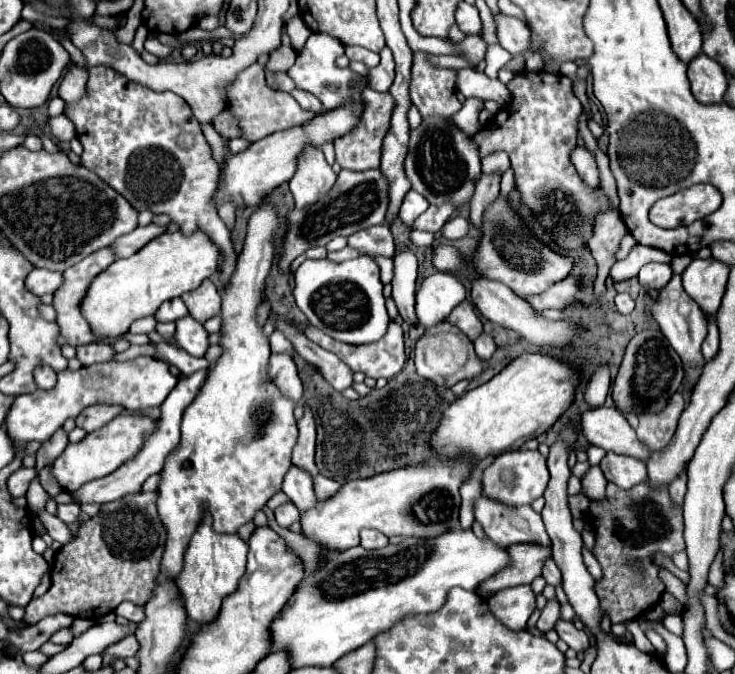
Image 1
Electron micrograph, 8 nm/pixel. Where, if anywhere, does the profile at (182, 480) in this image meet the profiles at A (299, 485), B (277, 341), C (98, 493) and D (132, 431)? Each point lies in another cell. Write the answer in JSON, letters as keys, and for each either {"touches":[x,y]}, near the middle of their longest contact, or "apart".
{"A":{"touches":[283,477]},"B":{"touches":[269,346]},"C":{"touches":[181,421]},"D":"apart"}

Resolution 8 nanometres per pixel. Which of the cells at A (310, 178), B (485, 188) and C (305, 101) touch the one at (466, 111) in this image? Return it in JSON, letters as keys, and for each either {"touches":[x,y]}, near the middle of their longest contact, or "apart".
{"A":"apart","B":"apart","C":"apart"}

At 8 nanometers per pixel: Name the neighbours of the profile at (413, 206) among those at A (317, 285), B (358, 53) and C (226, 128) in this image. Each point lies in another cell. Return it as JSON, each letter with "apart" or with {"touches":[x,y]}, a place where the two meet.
{"A":"apart","B":"apart","C":"apart"}

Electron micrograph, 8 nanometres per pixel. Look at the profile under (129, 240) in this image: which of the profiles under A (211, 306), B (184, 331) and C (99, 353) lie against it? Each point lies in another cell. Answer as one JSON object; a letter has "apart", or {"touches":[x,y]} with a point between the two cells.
{"A":"apart","B":"apart","C":"apart"}

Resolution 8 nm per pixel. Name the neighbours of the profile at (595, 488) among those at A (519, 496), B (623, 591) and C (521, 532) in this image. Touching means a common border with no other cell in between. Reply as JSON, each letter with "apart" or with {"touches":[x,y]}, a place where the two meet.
{"A":"apart","B":{"touches":[604,494]},"C":"apart"}

